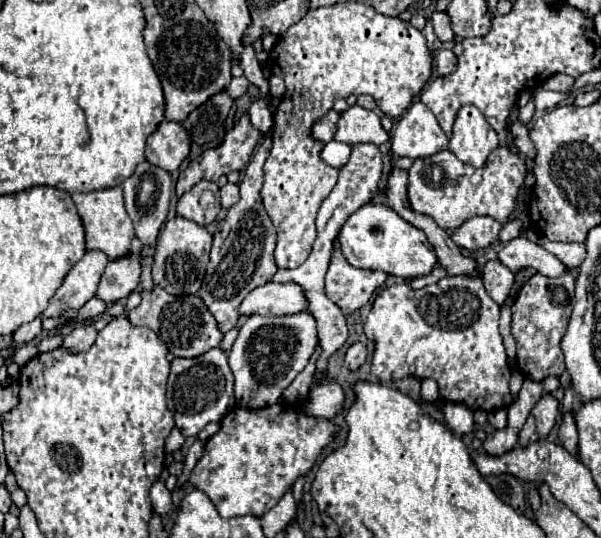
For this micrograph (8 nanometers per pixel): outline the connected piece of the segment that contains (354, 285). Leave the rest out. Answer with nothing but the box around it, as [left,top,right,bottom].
[325,240,387,316]

